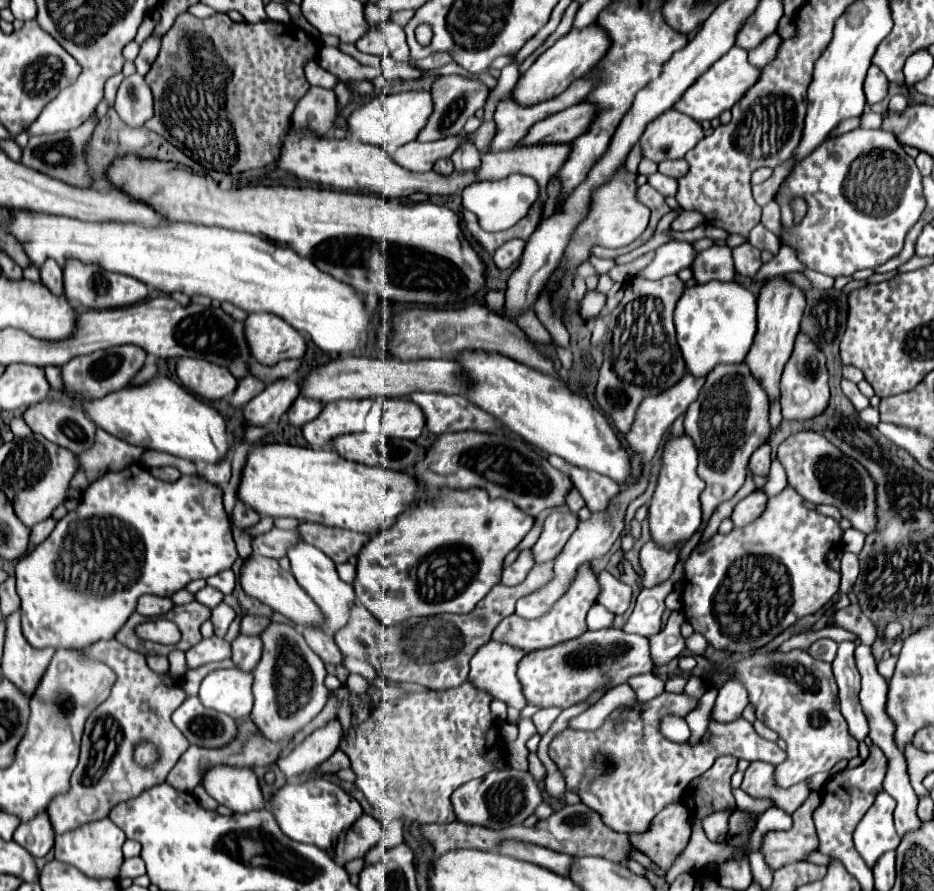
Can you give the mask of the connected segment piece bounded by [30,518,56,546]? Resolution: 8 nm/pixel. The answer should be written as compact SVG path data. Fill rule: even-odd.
M48 518L48 520L44 520L44 524L38 524L36 528L32 528L32 532L30 532L30 544L32 546L42 544L50 536L50 532L54 530L54 526L56 526L56 522L52 518Z

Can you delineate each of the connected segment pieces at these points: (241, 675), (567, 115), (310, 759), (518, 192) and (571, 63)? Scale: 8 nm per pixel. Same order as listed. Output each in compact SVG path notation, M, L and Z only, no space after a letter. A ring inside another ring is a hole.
M238 668L214 670L200 684L200 702L206 708L242 720L252 710L252 674Z
M580 102L534 124L522 144L556 144L556 140L576 140L590 128L596 114L598 108L592 102Z
M332 720L326 726L314 730L288 756L276 762L280 772L284 772L284 776L290 778L314 770L336 752L340 736L342 736L342 726L338 720Z
M510 174L502 180L484 180L470 184L462 190L462 206L470 212L474 212L480 220L480 226L488 232L498 232L514 226L520 218L526 216L530 204L538 198L538 184L536 180L524 176L524 174Z
M598 22L586 26L586 28L572 28L566 36L562 36L552 48L548 48L544 54L538 56L538 60L530 66L530 70L520 76L512 98L516 98L516 102L522 104L536 104L542 100L548 100L552 96L558 96L560 92L564 92L564 88L568 88L568 84L572 80L578 80L580 76L586 76L610 50L612 40L606 32L604 26L600 26Z

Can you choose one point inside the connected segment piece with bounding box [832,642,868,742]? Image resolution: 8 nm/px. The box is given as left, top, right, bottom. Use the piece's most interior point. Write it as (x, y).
(848, 680)

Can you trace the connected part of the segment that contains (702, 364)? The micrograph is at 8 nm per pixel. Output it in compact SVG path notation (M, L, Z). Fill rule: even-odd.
M706 282L686 288L674 310L678 346L692 376L702 378L718 364L746 358L756 334L756 296L736 282Z

